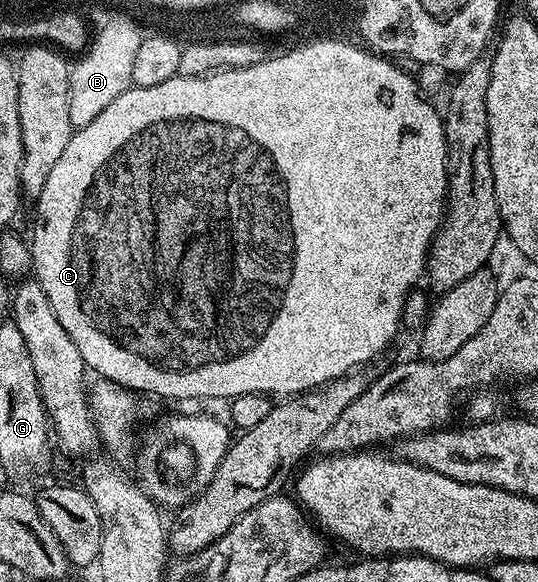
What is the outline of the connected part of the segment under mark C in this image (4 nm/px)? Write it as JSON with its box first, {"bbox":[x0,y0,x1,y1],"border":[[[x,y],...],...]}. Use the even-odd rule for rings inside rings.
{"bbox":[31,39,449,399],"border":[[[335,39],[335,41],[317,41],[317,42],[315,42],[315,43],[314,43],[314,45],[301,45],[301,46],[299,46],[299,47],[298,47],[298,49],[297,49],[297,53],[285,53],[285,54],[283,54],[283,55],[282,55],[282,57],[281,57],[281,61],[272,61],[272,59],[266,59],[266,60],[264,60],[264,61],[261,61],[261,62],[260,62],[260,63],[258,63],[258,64],[257,64],[257,66],[255,66],[255,67],[254,67],[254,68],[251,68],[251,69],[223,69],[223,70],[220,70],[220,72],[218,72],[218,73],[217,73],[217,74],[216,74],[216,75],[210,75],[210,76],[208,76],[208,77],[183,77],[183,76],[180,76],[180,75],[178,75],[178,76],[175,76],[175,77],[172,77],[172,78],[171,78],[171,79],[170,79],[170,80],[169,80],[169,83],[168,83],[168,85],[160,85],[160,86],[159,86],[159,87],[143,87],[143,88],[142,88],[142,89],[139,89],[139,88],[136,88],[136,87],[133,87],[133,88],[130,88],[130,90],[129,90],[129,92],[128,92],[128,93],[124,93],[124,94],[123,94],[123,95],[119,95],[119,99],[115,99],[115,103],[111,103],[111,107],[107,107],[107,111],[103,111],[103,112],[102,112],[102,113],[101,113],[101,114],[99,114],[99,115],[98,115],[98,117],[96,117],[96,118],[95,118],[95,119],[91,119],[91,123],[90,123],[90,124],[89,124],[89,125],[82,125],[82,126],[80,126],[80,128],[78,128],[78,129],[77,129],[77,130],[76,130],[76,132],[74,132],[74,135],[73,135],[73,138],[72,138],[72,139],[71,139],[71,140],[69,140],[69,142],[68,142],[68,143],[67,143],[67,151],[63,151],[63,155],[59,155],[59,163],[55,163],[55,167],[51,167],[51,175],[47,175],[47,183],[43,183],[43,191],[42,191],[42,192],[41,192],[41,195],[40,195],[40,197],[38,197],[38,198],[36,198],[36,201],[35,201],[35,205],[37,205],[37,222],[35,222],[35,223],[34,223],[34,225],[33,225],[33,237],[32,237],[32,236],[31,236],[31,248],[32,248],[32,251],[33,251],[33,268],[32,268],[32,270],[31,270],[31,273],[32,273],[32,276],[33,276],[33,277],[34,277],[34,278],[35,278],[35,279],[36,279],[36,280],[37,280],[37,281],[38,281],[38,282],[39,282],[39,284],[41,284],[41,286],[42,286],[42,287],[43,287],[43,291],[44,291],[44,292],[45,292],[45,294],[46,294],[46,295],[47,295],[47,299],[51,299],[51,307],[55,307],[55,315],[59,315],[59,323],[63,323],[63,324],[64,324],[64,325],[65,325],[65,326],[66,326],[66,327],[67,327],[67,335],[71,335],[71,339],[75,339],[75,347],[79,347],[79,348],[80,348],[80,349],[81,349],[81,354],[82,354],[82,355],[83,355],[83,359],[84,359],[84,360],[85,360],[85,364],[86,364],[86,366],[88,366],[88,368],[89,368],[89,369],[90,369],[90,370],[92,370],[92,372],[93,372],[93,369],[94,369],[94,371],[95,371],[95,372],[97,372],[97,375],[103,375],[103,377],[104,377],[104,380],[107,380],[107,381],[115,381],[115,382],[118,382],[118,383],[120,383],[120,385],[121,385],[121,386],[122,386],[122,387],[124,387],[124,389],[131,389],[131,390],[134,390],[134,391],[142,391],[142,390],[141,390],[141,389],[153,389],[153,393],[154,393],[154,395],[155,395],[155,396],[157,396],[157,397],[225,397],[225,398],[224,398],[224,399],[232,399],[232,398],[234,398],[234,397],[238,397],[238,396],[239,396],[239,395],[247,395],[247,394],[248,394],[248,393],[250,393],[250,391],[273,391],[273,390],[269,390],[269,389],[293,389],[293,390],[289,390],[289,391],[312,391],[312,390],[314,390],[314,389],[316,389],[316,388],[318,388],[318,387],[320,387],[320,386],[323,386],[323,385],[328,385],[328,384],[329,384],[329,382],[330,382],[330,381],[333,381],[333,380],[335,380],[335,379],[336,379],[336,377],[341,377],[341,376],[342,376],[342,375],[344,375],[344,374],[345,374],[345,373],[352,373],[352,372],[354,372],[354,371],[357,371],[357,370],[360,370],[360,369],[361,369],[361,368],[362,368],[362,367],[364,367],[364,366],[366,366],[366,365],[368,365],[368,364],[370,364],[370,362],[372,362],[372,361],[373,361],[373,360],[374,360],[374,359],[377,359],[377,358],[373,358],[373,357],[377,357],[377,356],[379,356],[379,355],[380,355],[380,353],[381,353],[381,352],[383,352],[383,351],[384,351],[384,349],[385,349],[385,348],[387,348],[387,347],[388,347],[388,345],[389,345],[389,344],[391,344],[391,343],[392,343],[392,341],[393,341],[393,336],[395,336],[395,335],[396,335],[396,333],[397,333],[397,329],[398,329],[398,330],[400,330],[400,329],[401,329],[401,328],[402,328],[402,313],[403,313],[403,311],[404,311],[404,305],[405,305],[405,299],[406,299],[406,297],[407,297],[407,296],[408,296],[408,295],[409,295],[409,292],[410,292],[410,290],[416,290],[416,289],[417,289],[417,288],[418,288],[418,286],[420,286],[420,285],[421,285],[421,284],[422,284],[422,281],[423,281],[423,278],[424,278],[424,277],[425,277],[425,276],[426,276],[426,273],[427,273],[427,262],[428,262],[428,259],[429,259],[429,248],[431,248],[431,246],[433,246],[433,238],[434,238],[434,237],[436,237],[436,235],[437,235],[437,231],[438,231],[438,229],[440,229],[440,228],[441,228],[441,223],[442,223],[442,220],[443,220],[443,214],[444,214],[444,212],[445,212],[445,210],[446,210],[446,208],[447,208],[447,194],[448,194],[448,192],[449,192],[449,148],[448,148],[448,147],[447,147],[447,143],[446,143],[446,142],[445,142],[445,122],[444,122],[444,120],[443,120],[443,117],[442,117],[442,114],[441,114],[441,113],[440,113],[440,112],[439,112],[439,109],[436,109],[436,107],[435,107],[435,106],[433,106],[433,105],[432,105],[432,103],[431,103],[431,102],[429,102],[429,101],[428,101],[428,99],[427,99],[427,98],[425,98],[425,97],[424,97],[424,95],[423,95],[423,94],[421,94],[421,89],[420,89],[420,87],[419,87],[419,86],[417,86],[417,85],[416,85],[416,83],[415,83],[415,82],[413,82],[413,77],[412,77],[412,75],[411,75],[411,74],[409,74],[409,73],[404,73],[404,71],[403,71],[403,70],[401,70],[401,69],[400,69],[400,67],[399,67],[399,66],[397,66],[397,65],[392,65],[392,63],[391,63],[391,62],[389,62],[389,61],[392,61],[392,60],[389,60],[389,59],[386,59],[386,58],[385,58],[385,57],[384,57],[384,56],[381,56],[381,55],[378,55],[378,54],[377,54],[377,53],[376,53],[376,52],[373,52],[373,51],[370,51],[370,50],[369,50],[369,49],[368,49],[368,48],[365,48],[365,47],[362,47],[362,48],[357,48],[357,47],[356,47],[356,46],[354,46],[354,45],[352,45],[352,44],[350,44],[350,43],[346,43],[346,42],[345,42],[345,41],[344,41],[344,40],[341,40],[341,39]]]}

